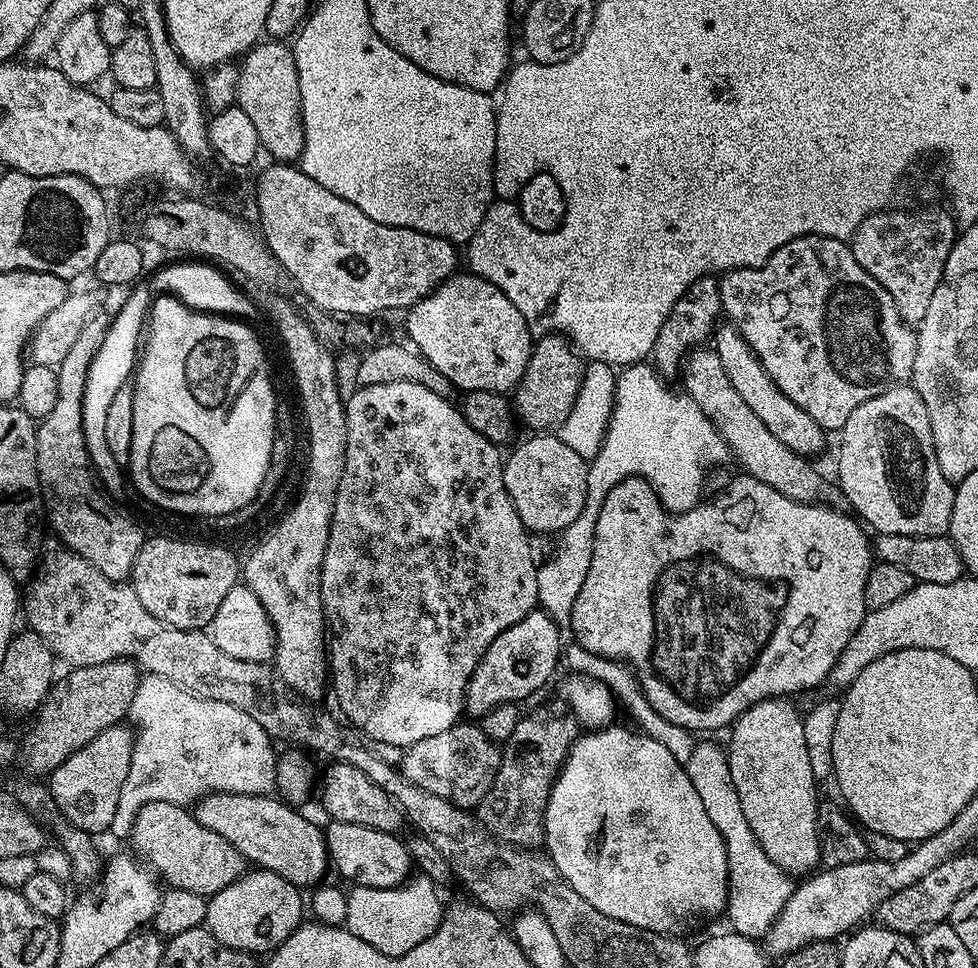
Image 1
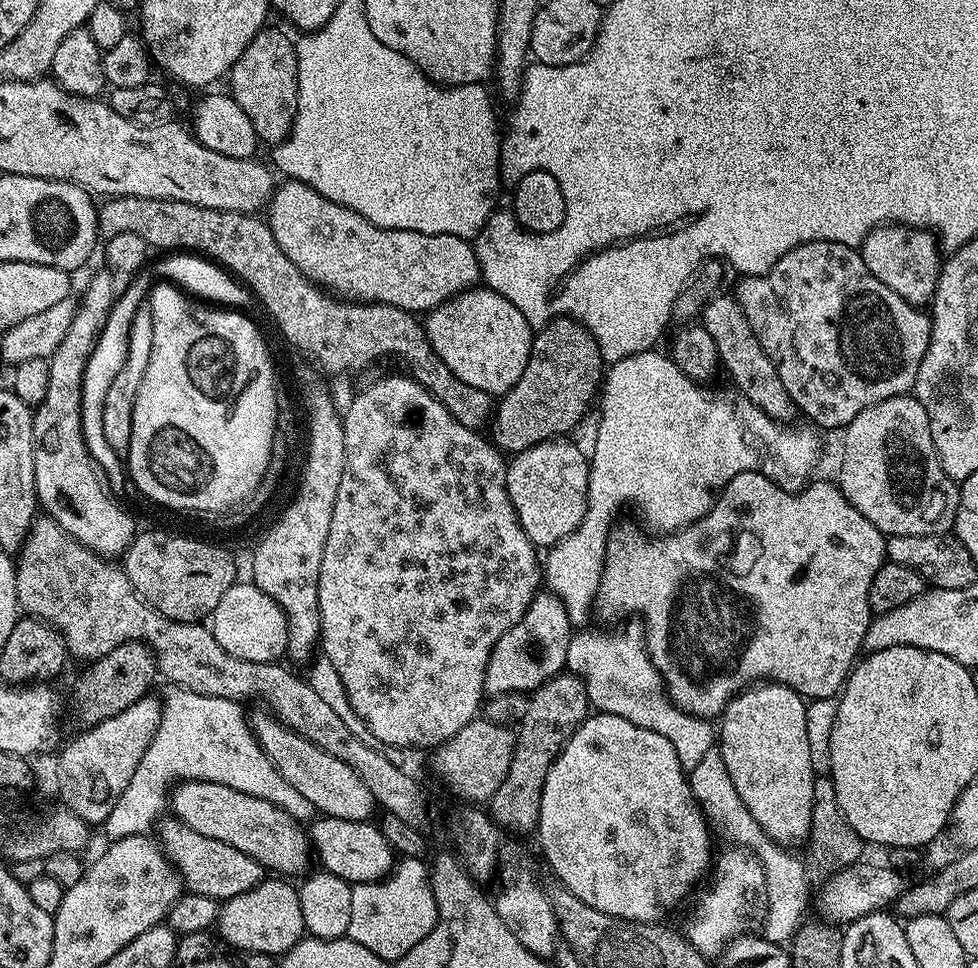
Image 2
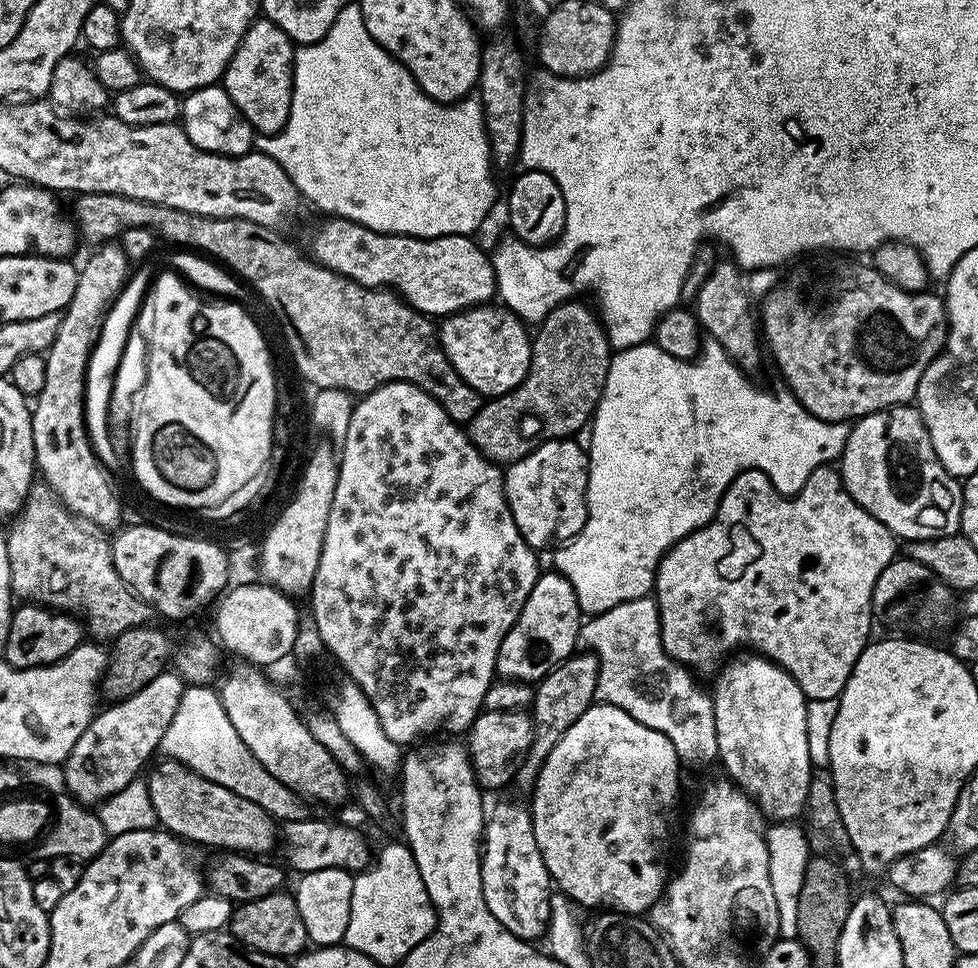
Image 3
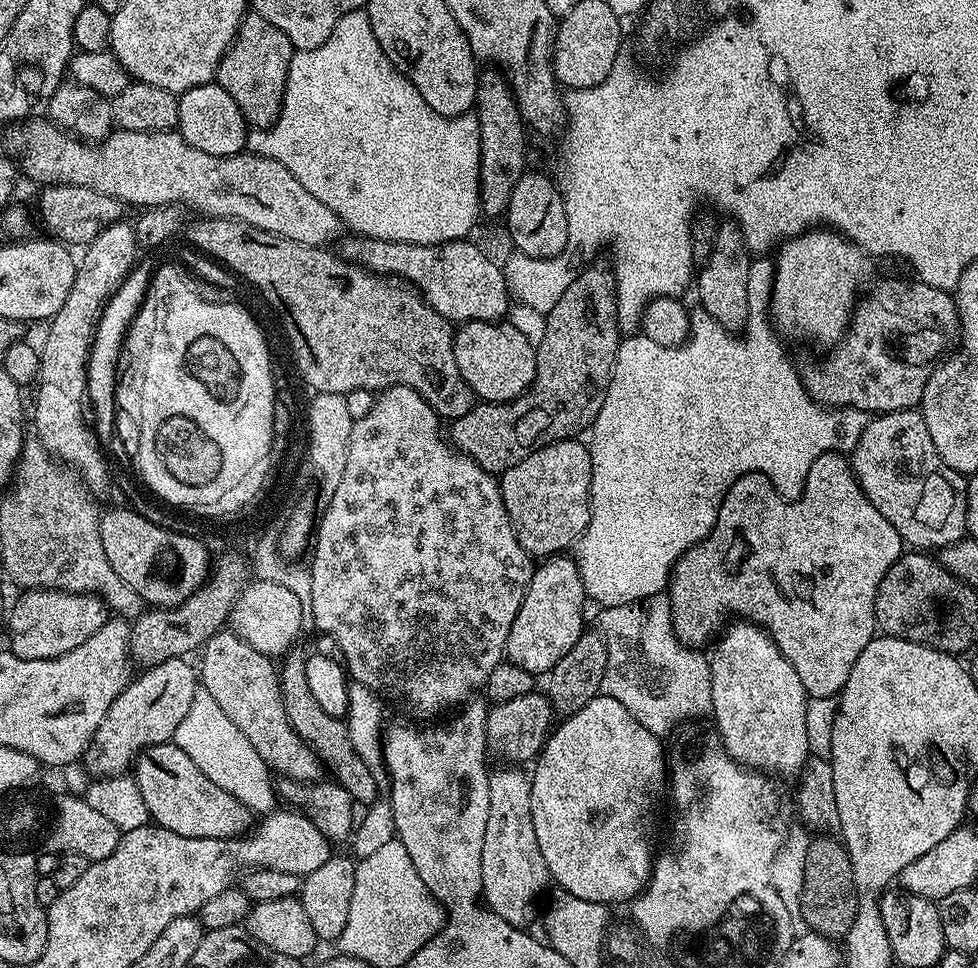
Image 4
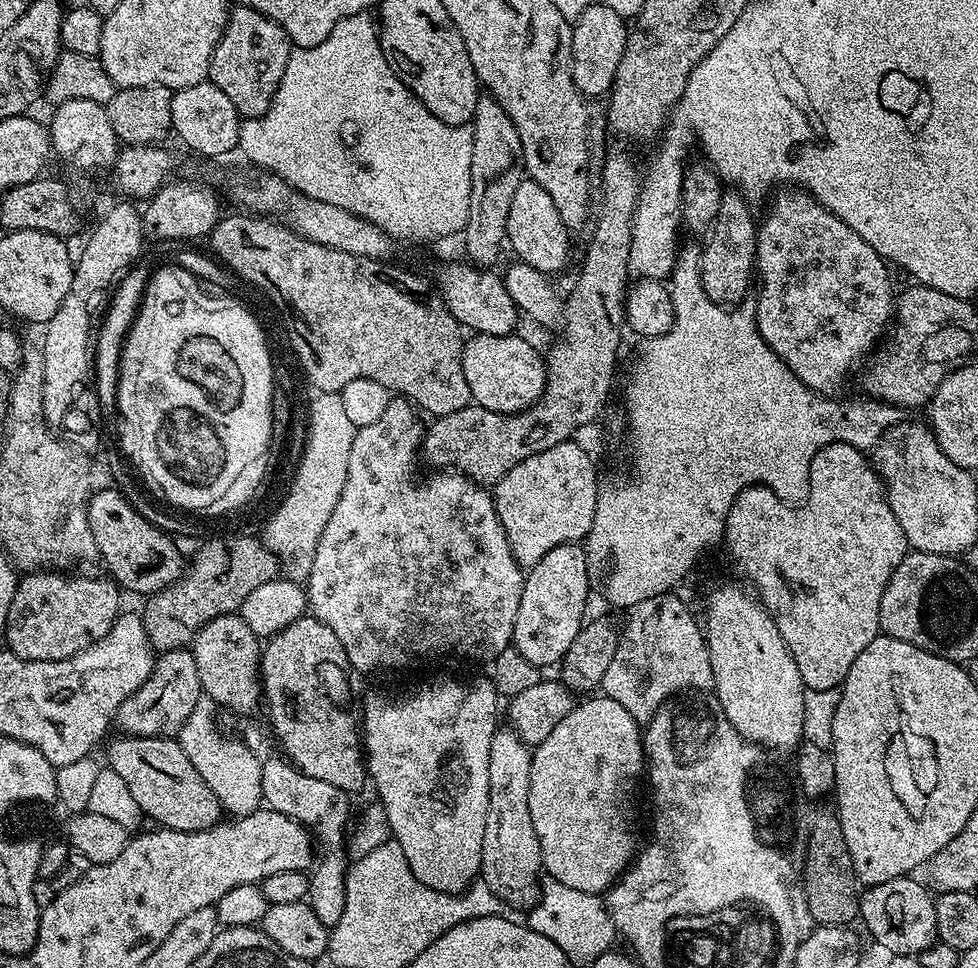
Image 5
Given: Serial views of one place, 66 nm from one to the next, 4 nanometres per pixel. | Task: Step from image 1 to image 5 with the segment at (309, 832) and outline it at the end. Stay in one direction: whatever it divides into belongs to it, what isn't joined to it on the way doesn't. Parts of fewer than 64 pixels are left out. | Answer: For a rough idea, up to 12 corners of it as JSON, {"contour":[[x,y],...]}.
{"contour":[[119,737],[107,767],[149,821],[183,832],[222,809],[179,739]]}

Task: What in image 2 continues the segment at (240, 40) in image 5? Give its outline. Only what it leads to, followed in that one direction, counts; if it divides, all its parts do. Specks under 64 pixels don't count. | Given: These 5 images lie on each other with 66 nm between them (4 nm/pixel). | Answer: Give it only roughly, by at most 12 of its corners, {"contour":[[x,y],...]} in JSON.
{"contour":[[261,28],[226,83],[258,141],[291,137],[293,37]]}

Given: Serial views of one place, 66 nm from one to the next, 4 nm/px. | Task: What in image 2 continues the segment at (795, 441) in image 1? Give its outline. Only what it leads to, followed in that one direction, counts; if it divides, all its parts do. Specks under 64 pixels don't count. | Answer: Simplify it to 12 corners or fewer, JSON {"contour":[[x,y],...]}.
{"contour":[[735,295],[702,313],[720,368],[771,420],[792,422],[796,403],[762,350]]}

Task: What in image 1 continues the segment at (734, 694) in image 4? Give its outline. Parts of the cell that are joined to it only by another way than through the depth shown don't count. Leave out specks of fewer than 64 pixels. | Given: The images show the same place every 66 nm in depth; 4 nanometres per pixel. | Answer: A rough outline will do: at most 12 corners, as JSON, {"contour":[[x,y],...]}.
{"contour":[[788,698],[726,741],[742,811],[770,860],[821,863],[818,781]]}

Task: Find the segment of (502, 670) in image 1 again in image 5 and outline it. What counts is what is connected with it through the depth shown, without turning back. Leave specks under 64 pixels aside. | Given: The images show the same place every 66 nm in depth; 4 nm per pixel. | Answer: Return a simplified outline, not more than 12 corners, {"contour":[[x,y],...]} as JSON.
{"contour":[[588,553],[527,569],[511,647],[559,665],[585,623]]}

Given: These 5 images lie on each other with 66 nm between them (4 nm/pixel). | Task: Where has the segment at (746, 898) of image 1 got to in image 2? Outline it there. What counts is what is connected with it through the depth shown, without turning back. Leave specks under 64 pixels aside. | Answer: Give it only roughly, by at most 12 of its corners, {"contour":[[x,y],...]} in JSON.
{"contour":[[718,748],[689,769],[713,827],[766,874],[761,935],[794,937],[808,900],[803,862],[743,805]]}

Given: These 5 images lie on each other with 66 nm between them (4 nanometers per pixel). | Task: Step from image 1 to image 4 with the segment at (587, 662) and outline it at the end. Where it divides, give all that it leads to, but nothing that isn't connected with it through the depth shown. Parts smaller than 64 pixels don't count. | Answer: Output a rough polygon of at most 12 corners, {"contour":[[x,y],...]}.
{"contour":[[664,592],[603,609],[603,695],[661,738],[711,713],[712,666]]}

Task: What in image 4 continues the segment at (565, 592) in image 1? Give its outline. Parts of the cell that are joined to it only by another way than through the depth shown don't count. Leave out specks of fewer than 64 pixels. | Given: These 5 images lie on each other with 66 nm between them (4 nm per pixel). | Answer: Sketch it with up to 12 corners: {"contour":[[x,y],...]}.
{"contour":[[767,311],[621,339],[574,545],[601,609],[664,592],[761,472],[798,500],[869,413]]}

